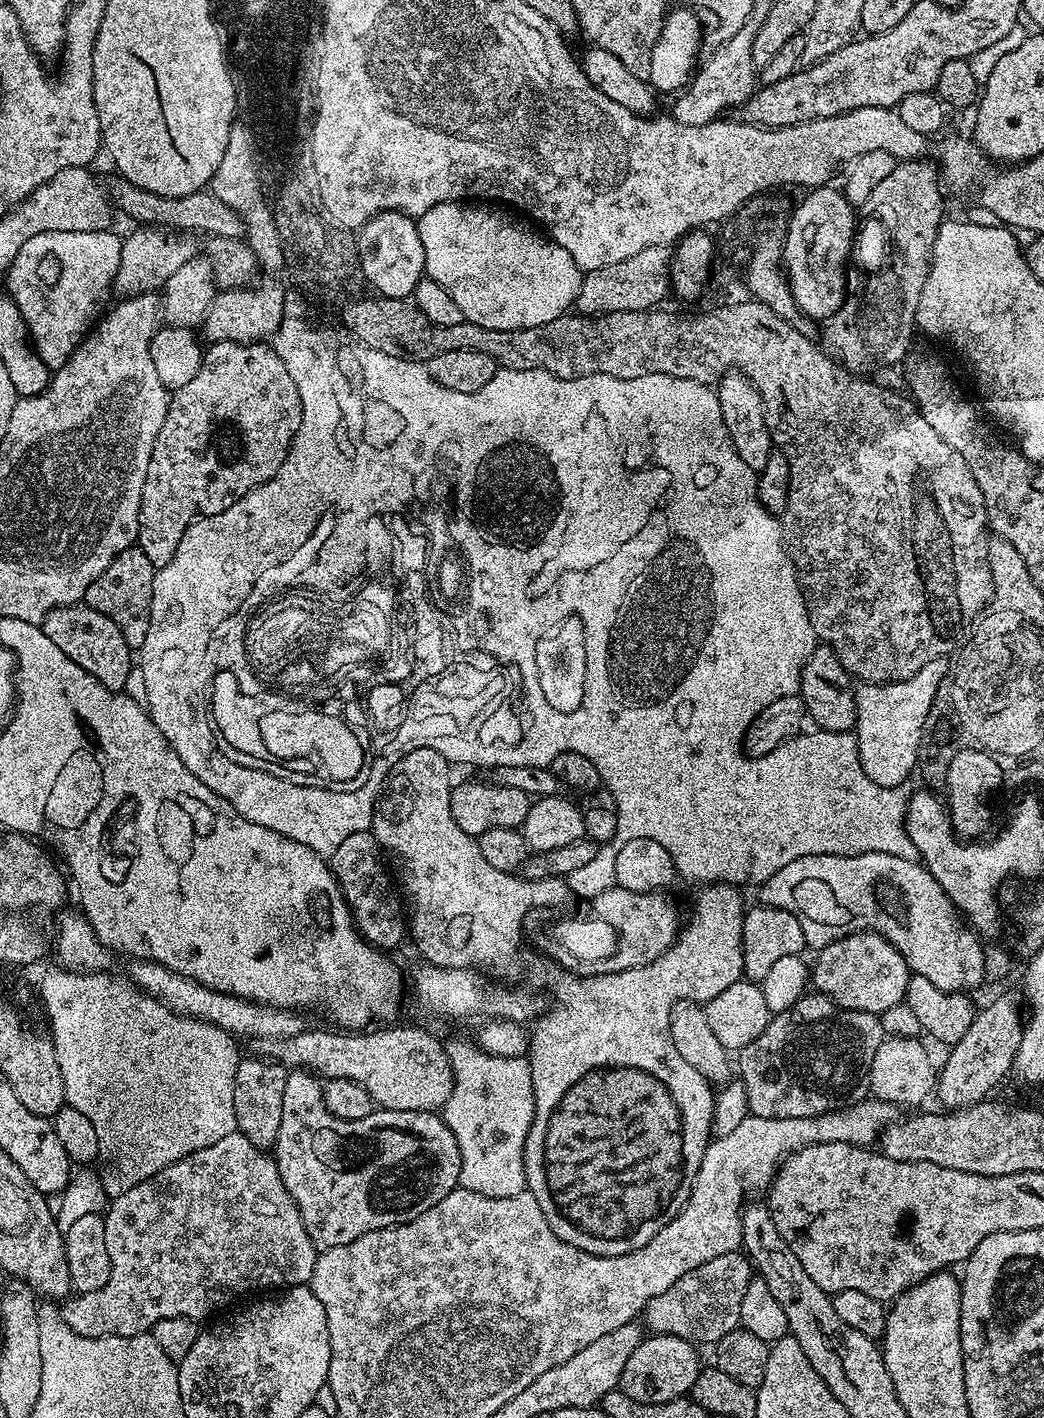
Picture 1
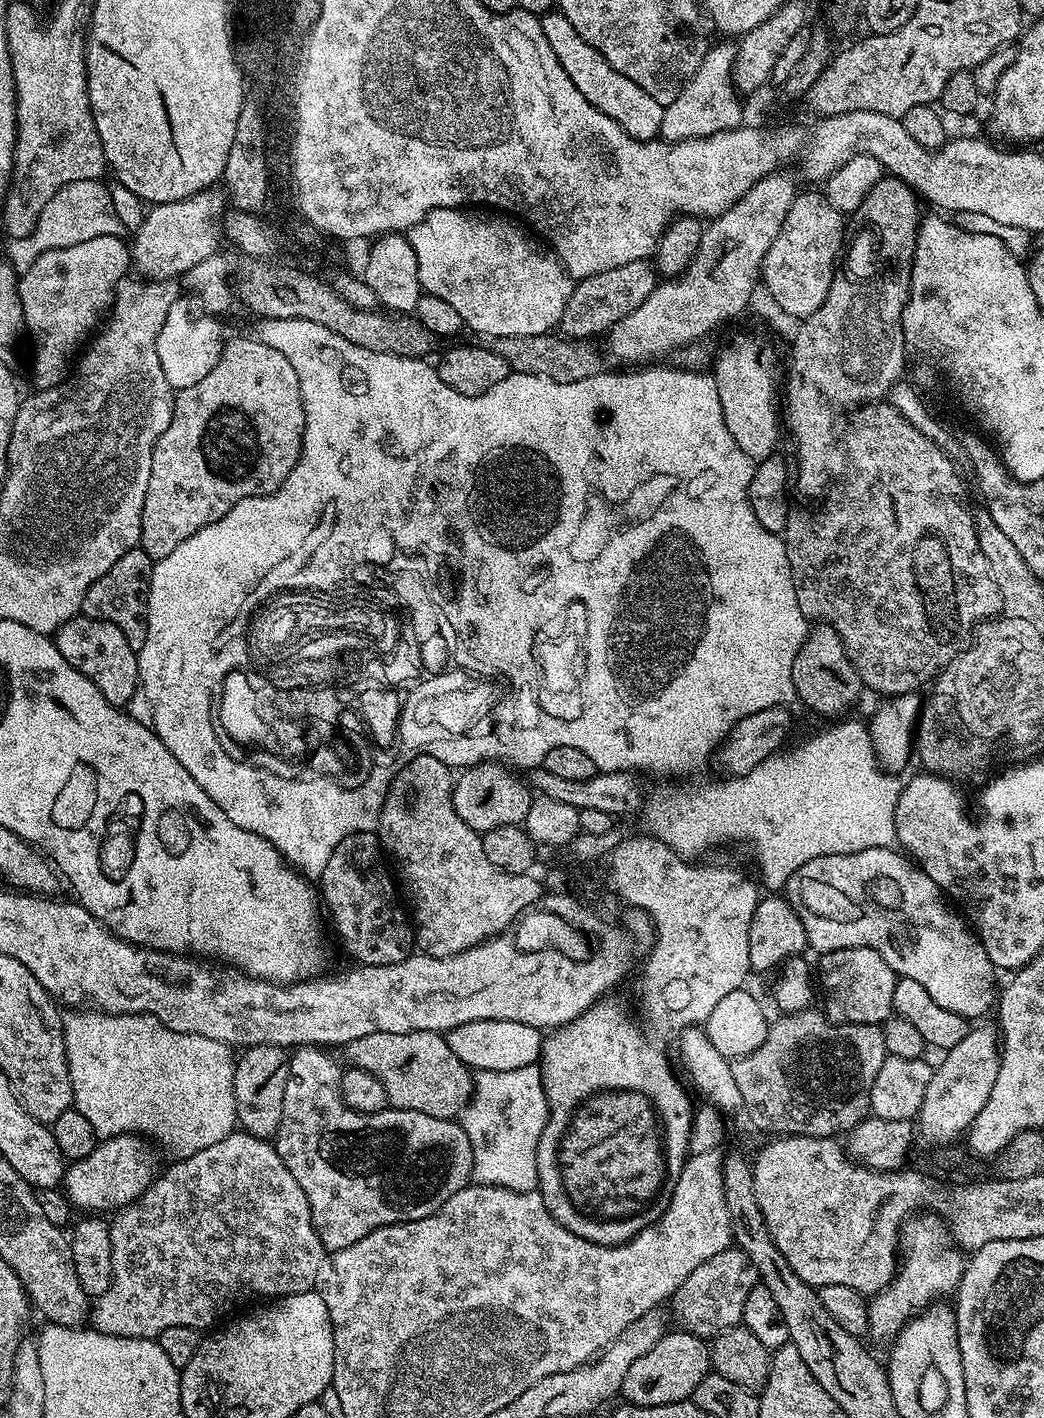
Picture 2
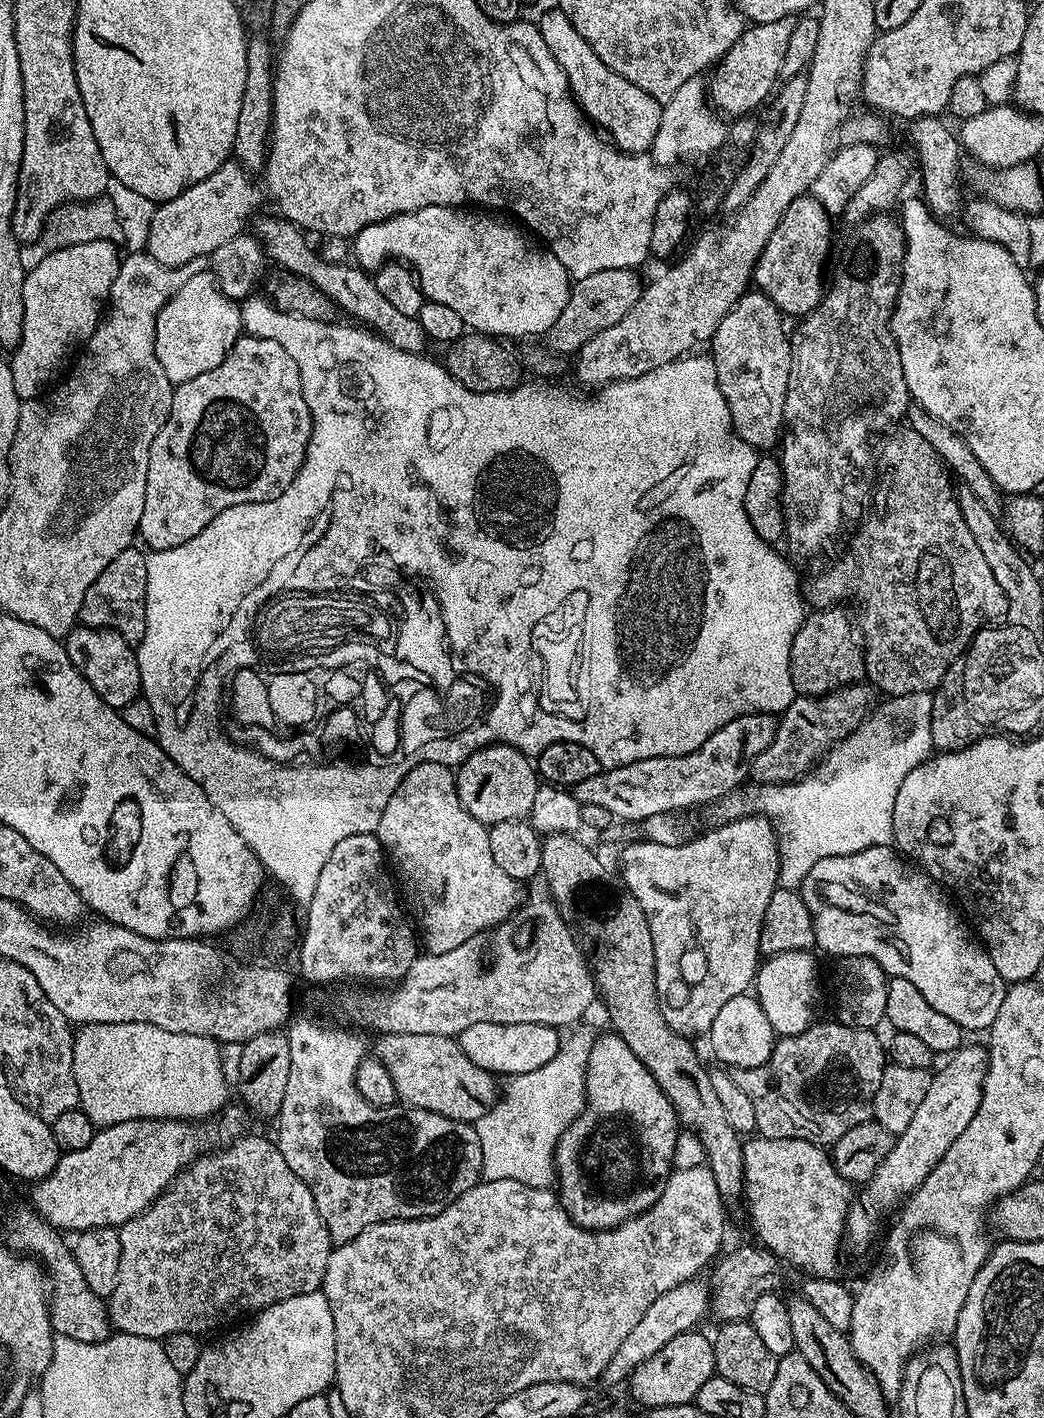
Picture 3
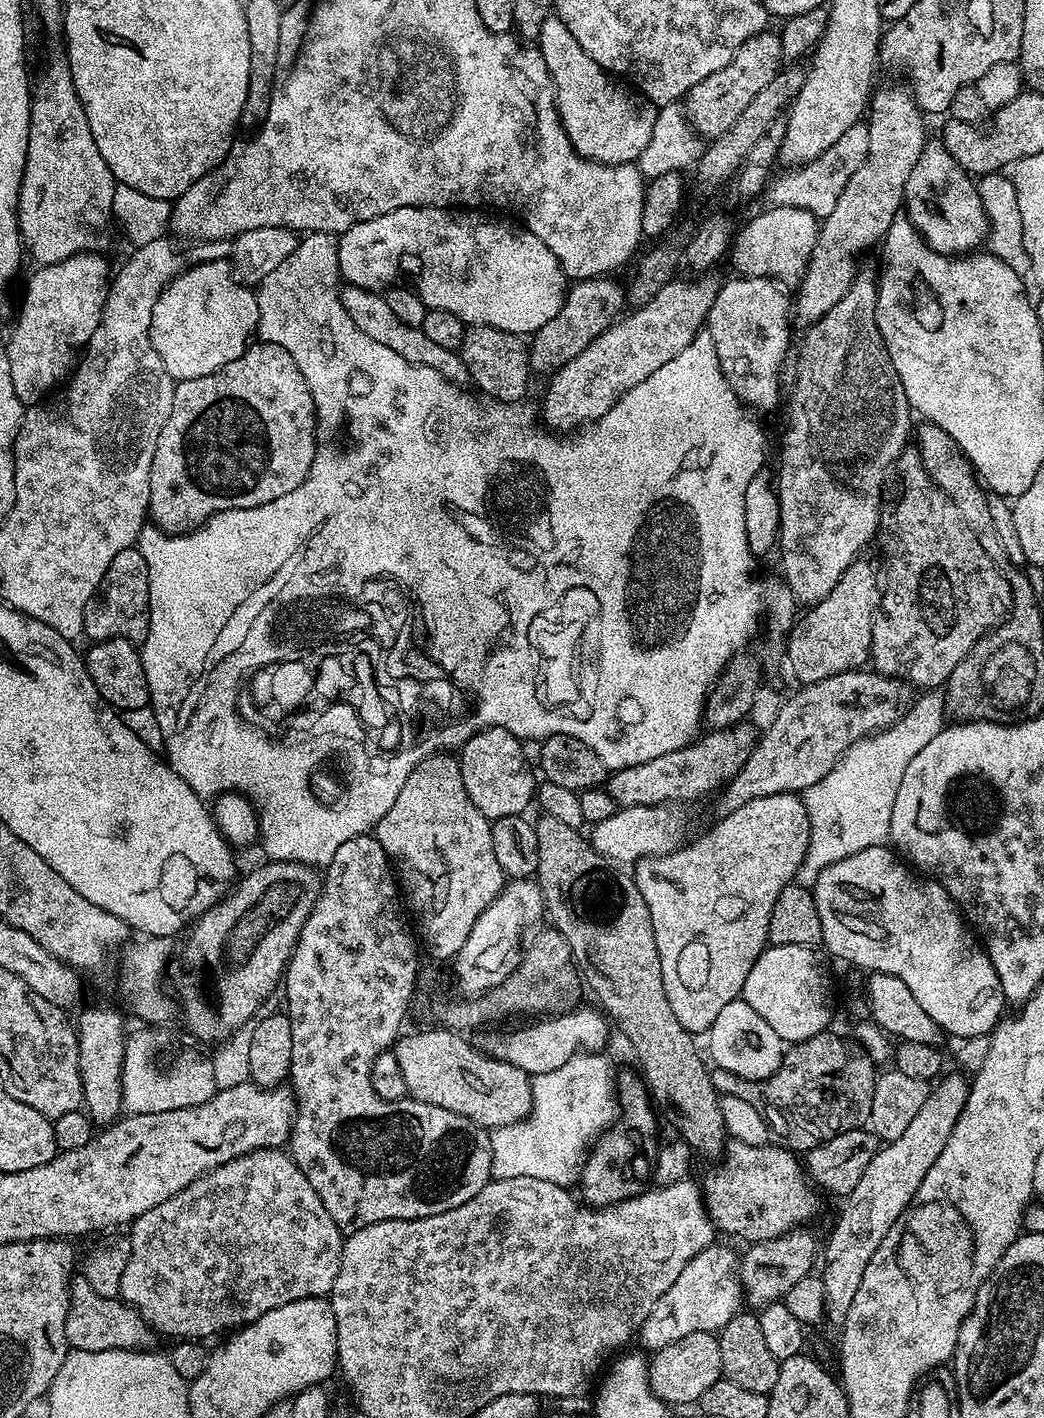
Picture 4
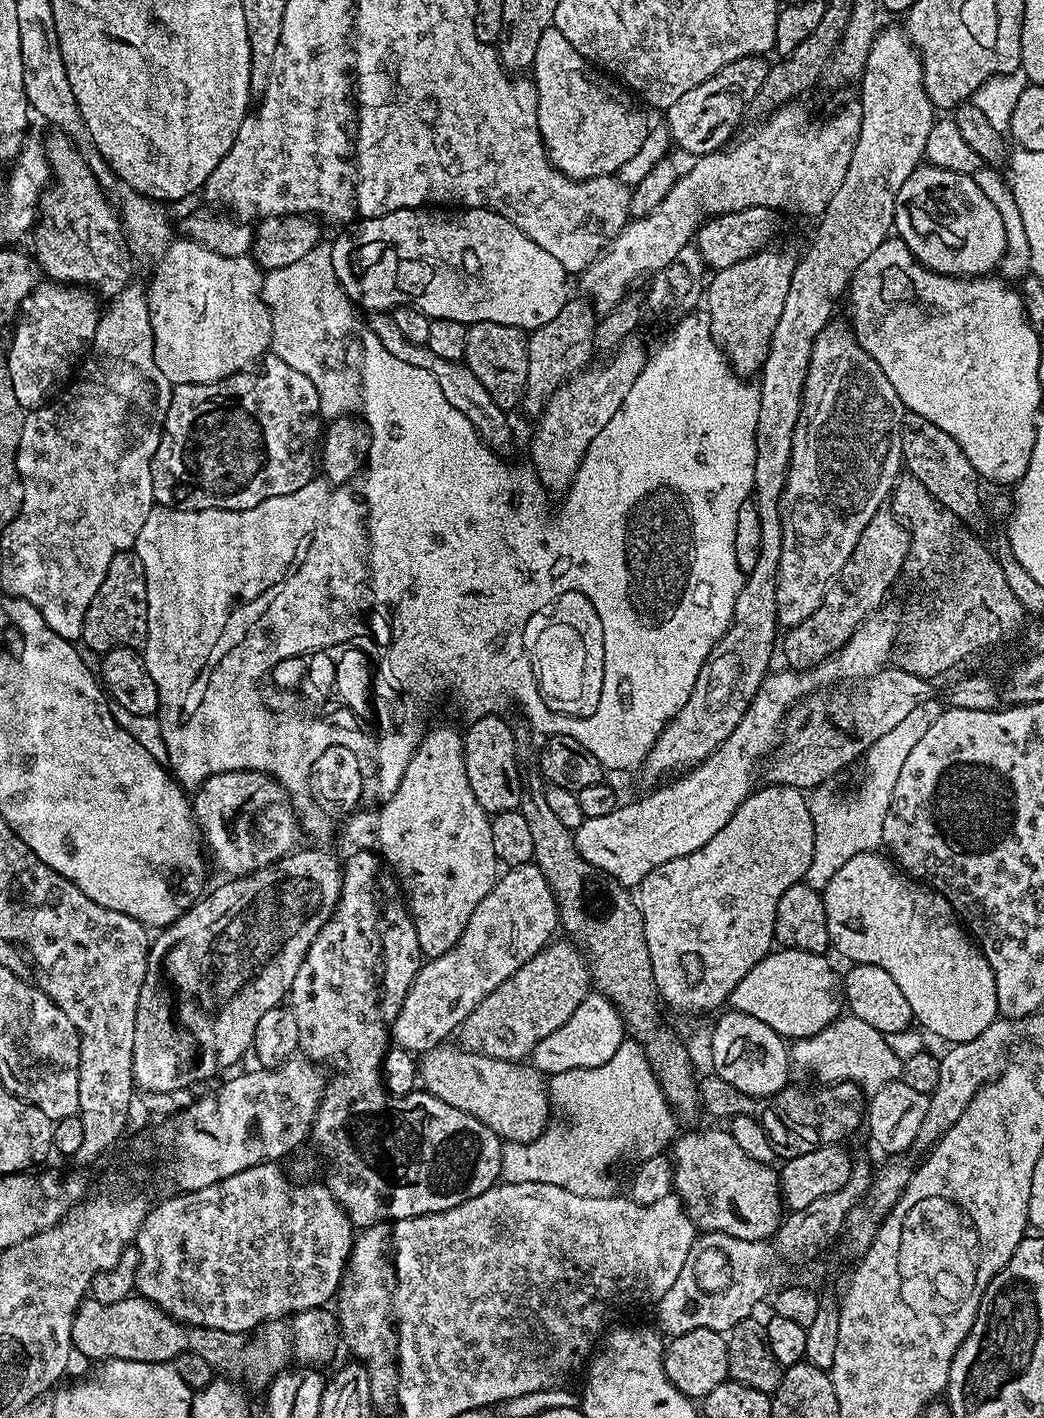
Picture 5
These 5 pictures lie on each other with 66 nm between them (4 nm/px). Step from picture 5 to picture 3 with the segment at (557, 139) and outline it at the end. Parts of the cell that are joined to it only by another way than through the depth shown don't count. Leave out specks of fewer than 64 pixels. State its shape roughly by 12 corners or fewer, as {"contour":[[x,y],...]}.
{"contour":[[562,9],[538,19],[580,111],[647,153],[661,101],[610,70]]}

